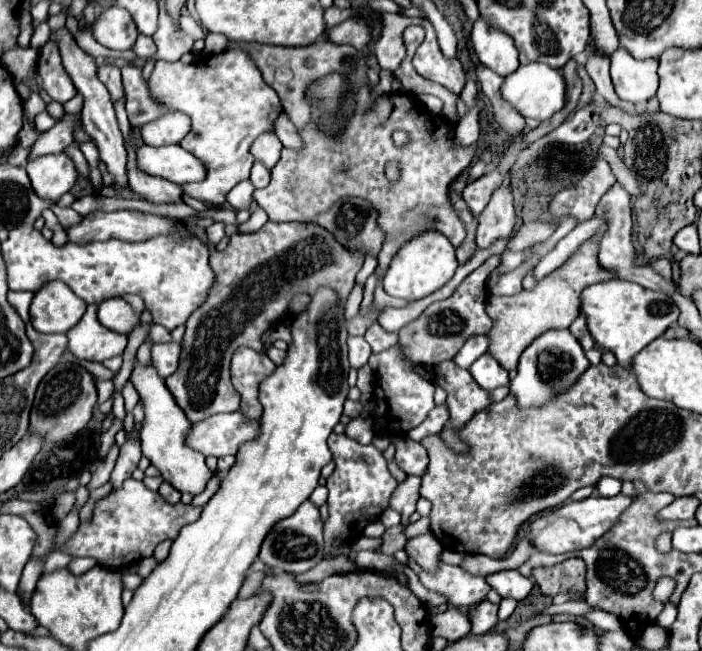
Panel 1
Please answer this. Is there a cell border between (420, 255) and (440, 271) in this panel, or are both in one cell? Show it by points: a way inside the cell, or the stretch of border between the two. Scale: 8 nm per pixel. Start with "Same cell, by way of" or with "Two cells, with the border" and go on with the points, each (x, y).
Same cell, by way of (426, 266)

